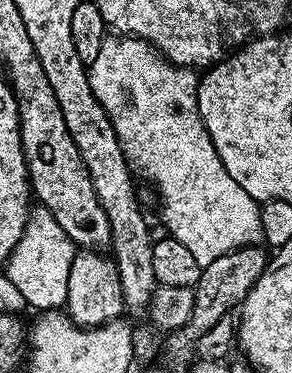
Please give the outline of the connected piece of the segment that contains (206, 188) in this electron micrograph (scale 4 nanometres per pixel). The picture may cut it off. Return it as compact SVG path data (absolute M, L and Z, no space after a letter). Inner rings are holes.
M111 33L108 34L105 41L101 41L101 50L97 52L95 60L89 64L87 76L89 77L89 89L95 94L95 99L107 110L107 115L111 118L112 125L115 126L119 144L123 146L123 156L127 158L132 172L136 176L144 175L155 186L155 191L159 194L159 207L163 210L163 223L167 226L166 234L172 239L181 241L181 245L185 245L185 249L189 249L189 253L193 253L193 258L197 260L199 268L207 267L209 261L217 261L217 257L225 257L225 253L233 253L242 247L254 247L263 243L261 213L259 212L261 205L256 199L249 197L249 193L245 193L245 189L241 189L241 185L237 185L237 181L233 181L233 177L229 177L219 156L219 150L215 147L215 142L209 137L203 124L203 118L197 105L200 76L192 68L178 67L177 64L171 63L144 39L133 39L130 35Z

